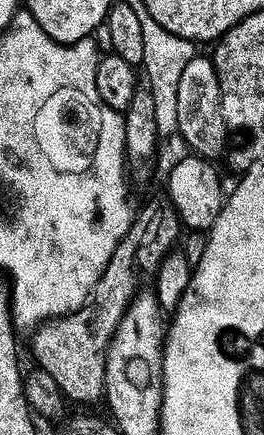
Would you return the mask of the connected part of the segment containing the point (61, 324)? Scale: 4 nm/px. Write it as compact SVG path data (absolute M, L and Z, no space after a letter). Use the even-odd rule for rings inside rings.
M168 199L151 201L136 213L132 230L115 250L113 262L101 275L89 303L70 316L58 316L42 324L32 333L33 356L41 363L40 371L51 374L72 403L93 404L104 397L107 354L119 322L123 322L131 302L142 291L141 283L152 281L170 252L178 247L181 232L183 225Z

